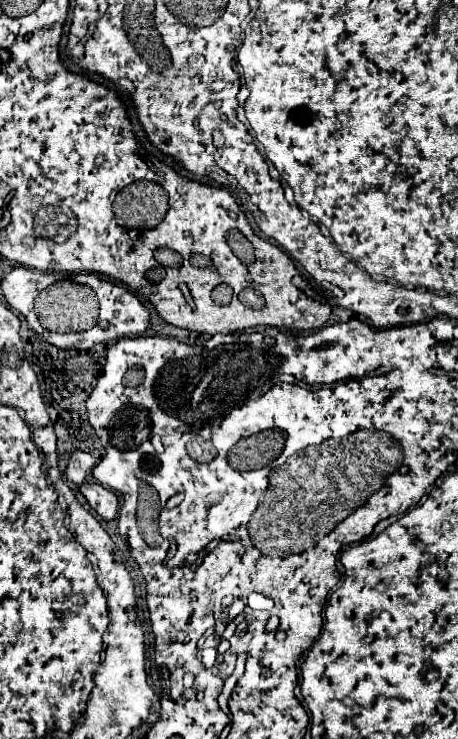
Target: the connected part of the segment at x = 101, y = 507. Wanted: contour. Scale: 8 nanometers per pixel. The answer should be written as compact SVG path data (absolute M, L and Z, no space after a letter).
M85 483L85 485L79 485L79 491L87 499L87 503L105 521L111 521L115 517L117 507L119 507L119 501L117 501L117 495L111 489L103 487L103 485L97 485L97 483Z

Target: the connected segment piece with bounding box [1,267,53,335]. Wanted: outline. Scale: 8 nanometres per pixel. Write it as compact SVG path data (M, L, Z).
M15 267L1 281L1 289L3 289L3 295L9 303L9 307L19 311L27 319L29 327L39 335L45 329L41 329L41 325L37 321L37 315L33 311L33 301L35 301L37 293L41 293L41 289L49 287L51 283L53 283L51 273L41 273L41 271L33 271L33 269L25 269L25 267Z

